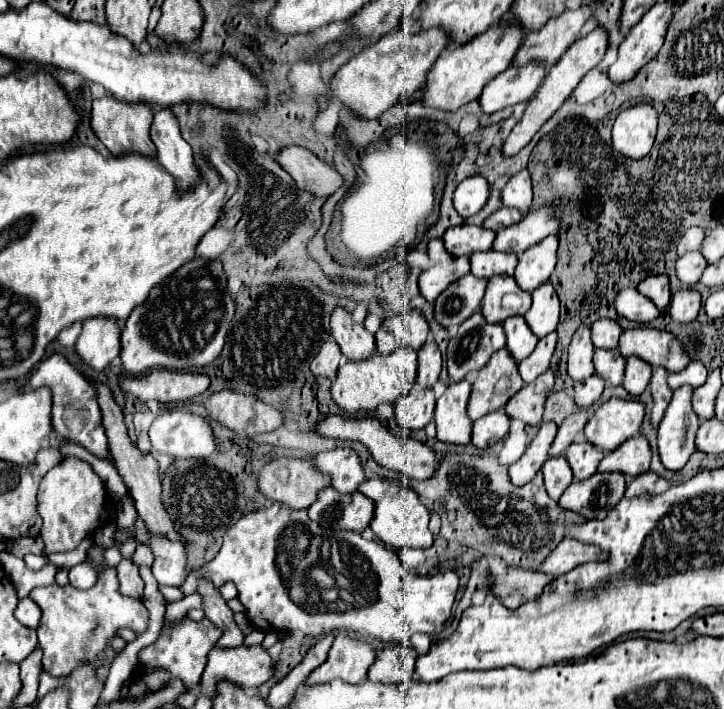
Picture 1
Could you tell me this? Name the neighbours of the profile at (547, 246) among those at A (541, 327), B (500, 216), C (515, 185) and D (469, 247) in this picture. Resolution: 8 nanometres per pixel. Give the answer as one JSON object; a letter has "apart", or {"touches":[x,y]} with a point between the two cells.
{"A":{"touches":[539,286]},"B":"apart","C":"apart","D":"apart"}

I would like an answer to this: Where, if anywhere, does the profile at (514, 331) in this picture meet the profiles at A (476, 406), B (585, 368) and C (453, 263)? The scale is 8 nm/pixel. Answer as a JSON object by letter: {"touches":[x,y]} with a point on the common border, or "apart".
{"A":{"touches":[510,356]},"B":"apart","C":"apart"}

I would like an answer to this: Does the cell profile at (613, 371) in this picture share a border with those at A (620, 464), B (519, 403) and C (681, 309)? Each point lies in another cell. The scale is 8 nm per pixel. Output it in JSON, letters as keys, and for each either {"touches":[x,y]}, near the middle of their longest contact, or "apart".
{"A":"apart","B":"apart","C":"apart"}

